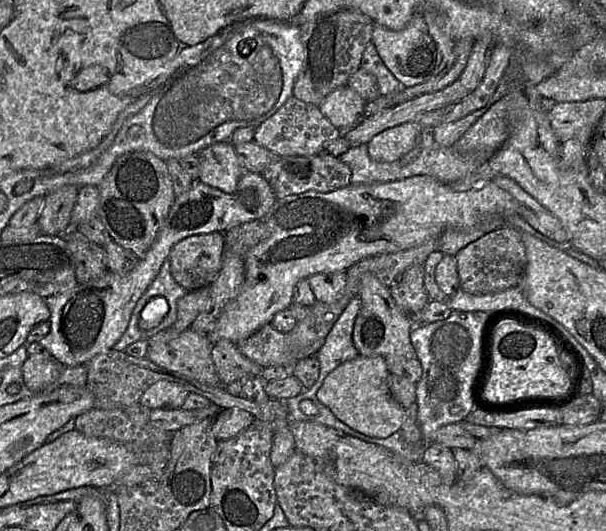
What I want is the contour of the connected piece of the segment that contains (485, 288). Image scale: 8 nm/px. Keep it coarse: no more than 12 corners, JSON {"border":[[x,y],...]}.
{"border":[[509,225],[455,255],[460,290],[516,287],[526,266]]}

